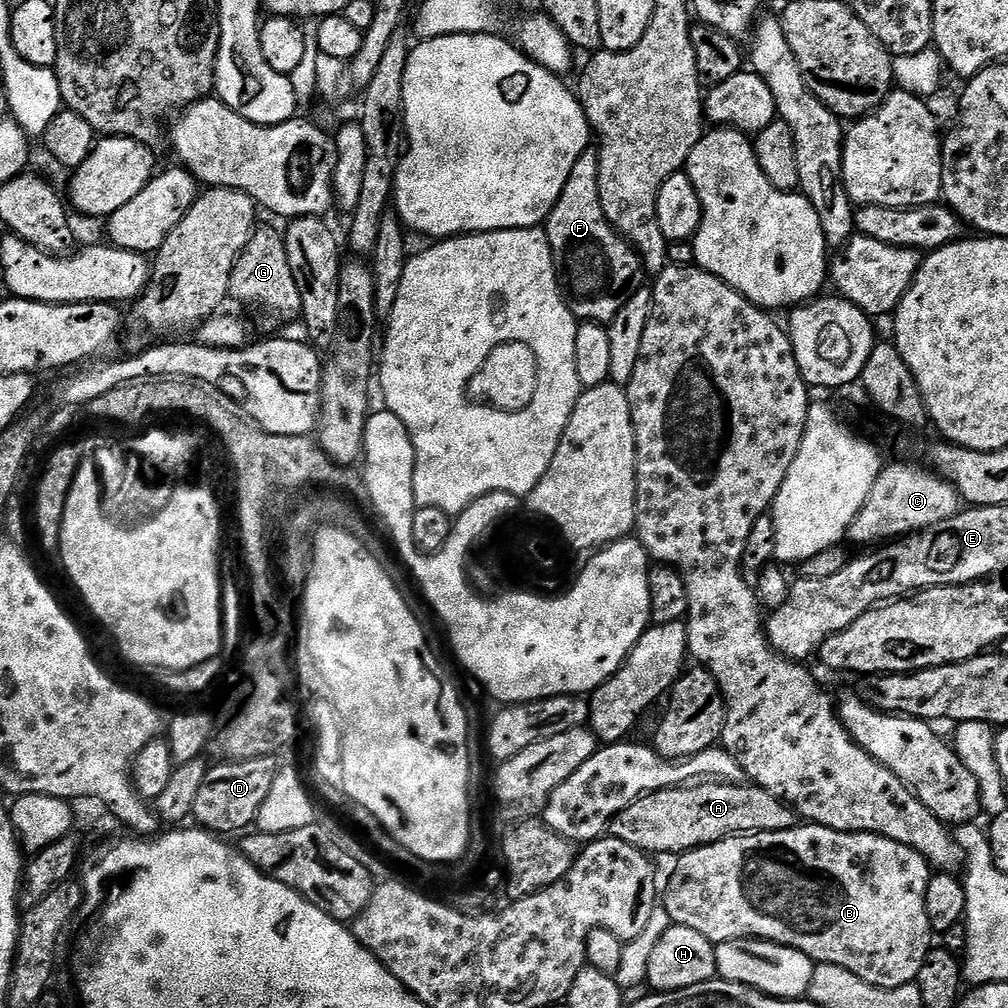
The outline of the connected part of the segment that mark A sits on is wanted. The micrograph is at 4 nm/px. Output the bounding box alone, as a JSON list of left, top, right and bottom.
[610,782,797,854]

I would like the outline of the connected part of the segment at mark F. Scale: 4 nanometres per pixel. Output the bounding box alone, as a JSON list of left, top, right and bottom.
[546,146,642,322]

